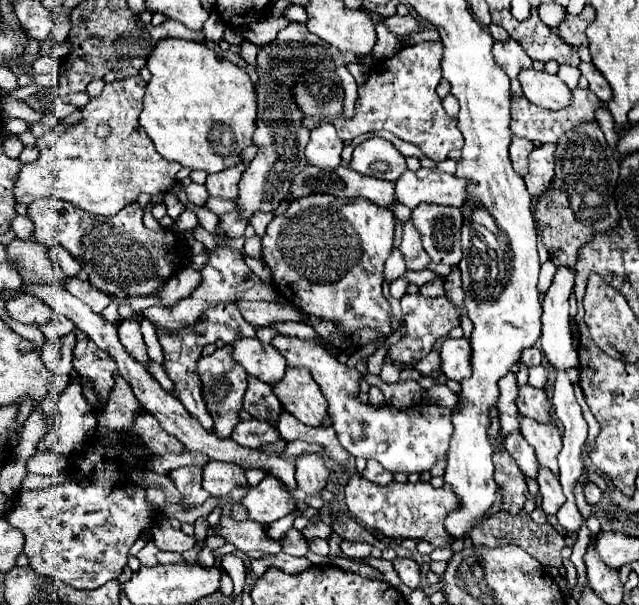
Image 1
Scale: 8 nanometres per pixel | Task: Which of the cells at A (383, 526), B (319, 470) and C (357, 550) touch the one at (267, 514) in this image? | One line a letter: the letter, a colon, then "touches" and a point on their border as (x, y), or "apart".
A: apart
B: touches (290, 494)
C: apart

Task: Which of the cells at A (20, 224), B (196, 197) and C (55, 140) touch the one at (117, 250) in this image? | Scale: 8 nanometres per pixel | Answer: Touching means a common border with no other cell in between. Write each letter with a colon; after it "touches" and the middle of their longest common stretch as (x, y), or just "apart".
A: touches (31, 227)
B: apart
C: touches (79, 207)

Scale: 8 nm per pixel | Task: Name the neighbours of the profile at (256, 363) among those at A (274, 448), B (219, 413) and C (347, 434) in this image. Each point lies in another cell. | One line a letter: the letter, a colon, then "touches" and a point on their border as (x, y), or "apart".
A: apart
B: touches (235, 361)
C: touches (280, 353)

